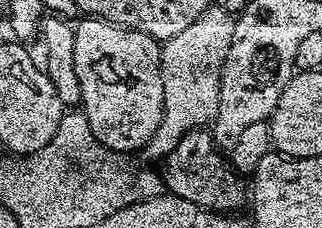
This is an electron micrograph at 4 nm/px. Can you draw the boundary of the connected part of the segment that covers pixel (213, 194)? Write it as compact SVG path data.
M209 129L193 130L182 138L180 144L164 160L164 186L177 198L195 202L205 210L238 212L243 209L248 198L247 187L242 187L243 179L228 165L214 144L214 135Z

